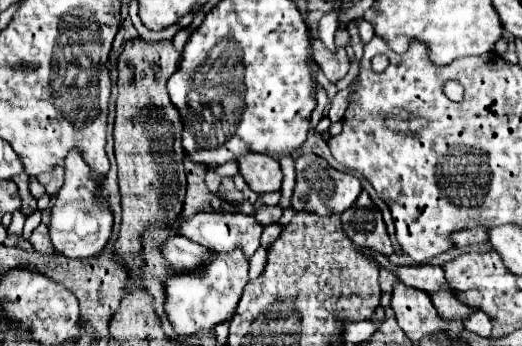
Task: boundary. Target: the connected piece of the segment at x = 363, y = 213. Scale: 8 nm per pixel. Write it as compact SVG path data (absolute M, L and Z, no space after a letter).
M361 192L355 206L351 206L341 216L341 226L343 226L345 234L351 238L351 242L355 242L355 246L371 248L385 256L393 254L393 246L391 246L389 234L385 230L381 212L375 210L367 192Z

